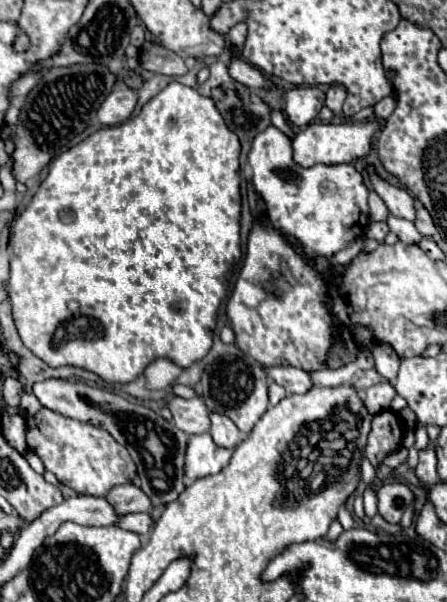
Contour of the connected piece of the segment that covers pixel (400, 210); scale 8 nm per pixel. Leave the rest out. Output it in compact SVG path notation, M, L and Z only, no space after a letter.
M367 167L371 181L373 181L373 189L377 191L377 195L385 201L387 209L391 215L407 219L407 221L415 221L415 207L413 207L413 197L409 195L409 191L401 189L401 187L393 187L389 185L385 179L375 175L373 167Z

